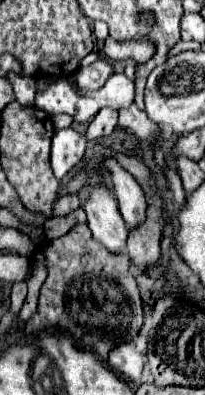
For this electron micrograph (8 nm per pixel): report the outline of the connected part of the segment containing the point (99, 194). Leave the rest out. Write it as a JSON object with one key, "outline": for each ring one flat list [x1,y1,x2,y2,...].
{"outline":[[105,184,91,188,89,200,85,202,87,212,87,226,97,242,101,242,109,252,119,254,127,244,129,230,119,214,117,200]]}

